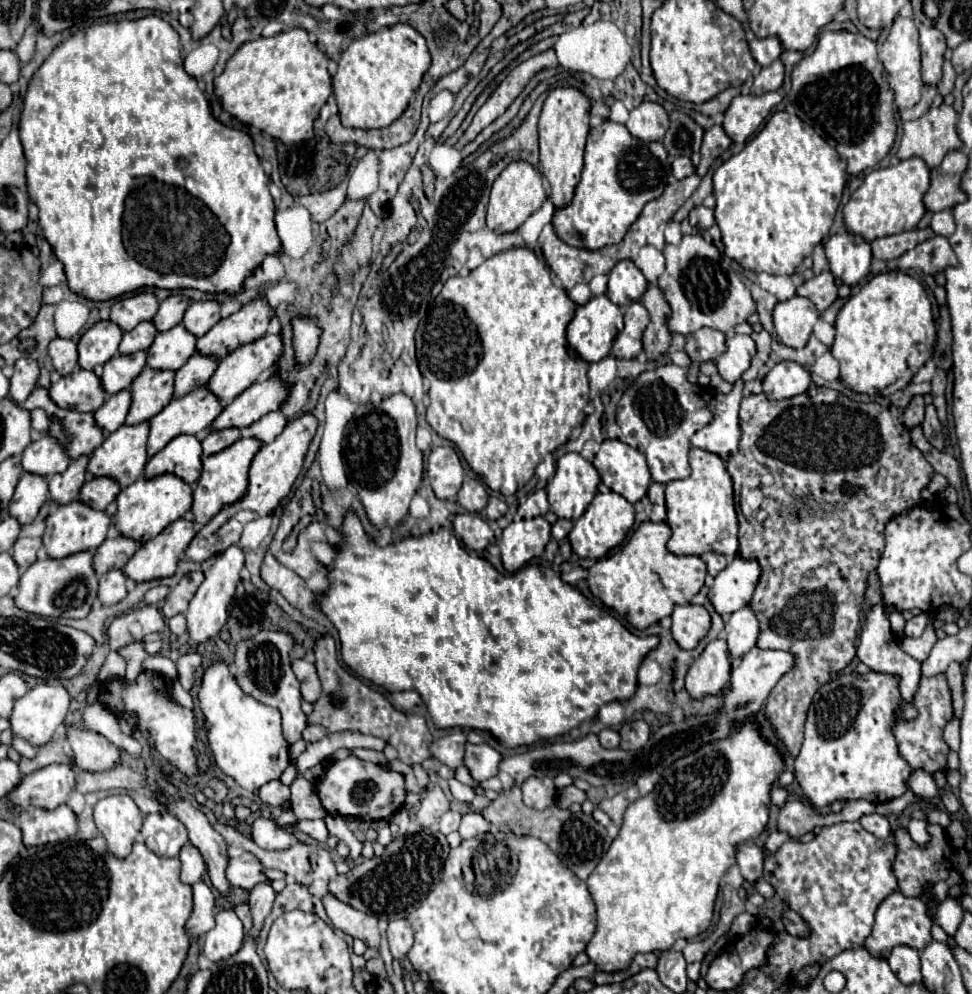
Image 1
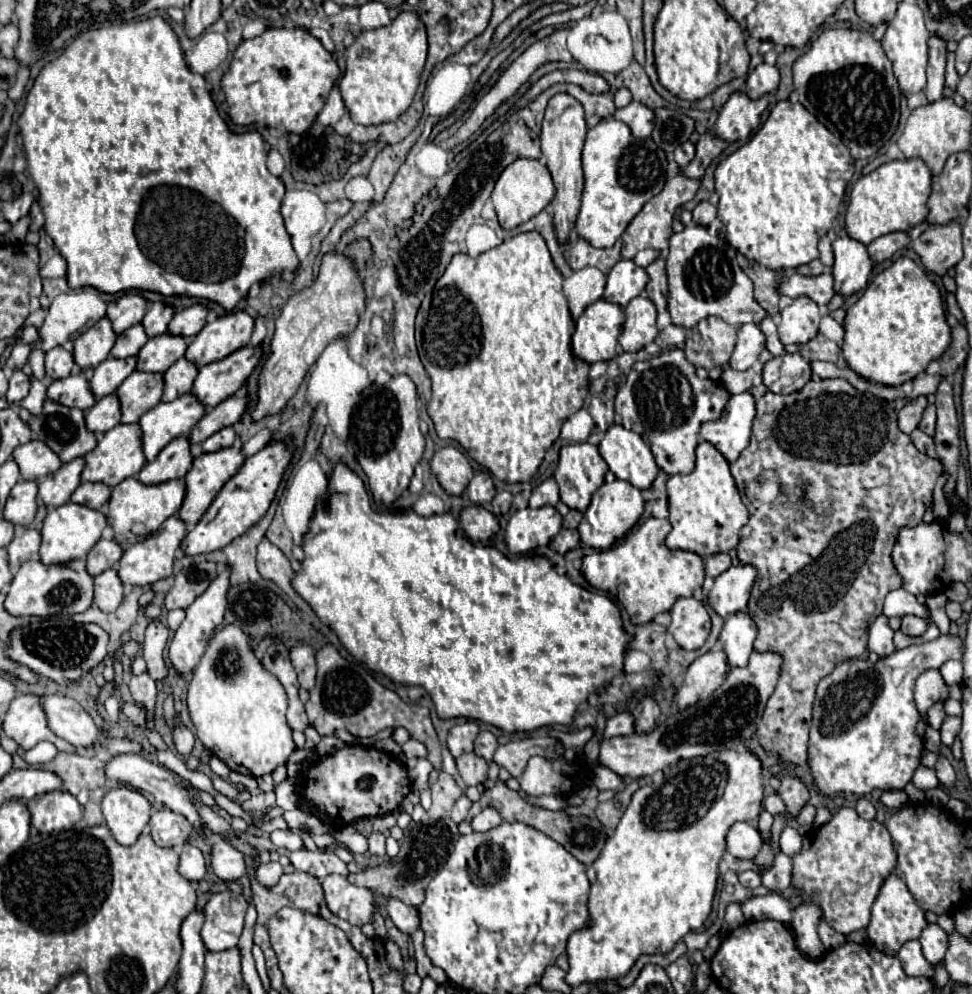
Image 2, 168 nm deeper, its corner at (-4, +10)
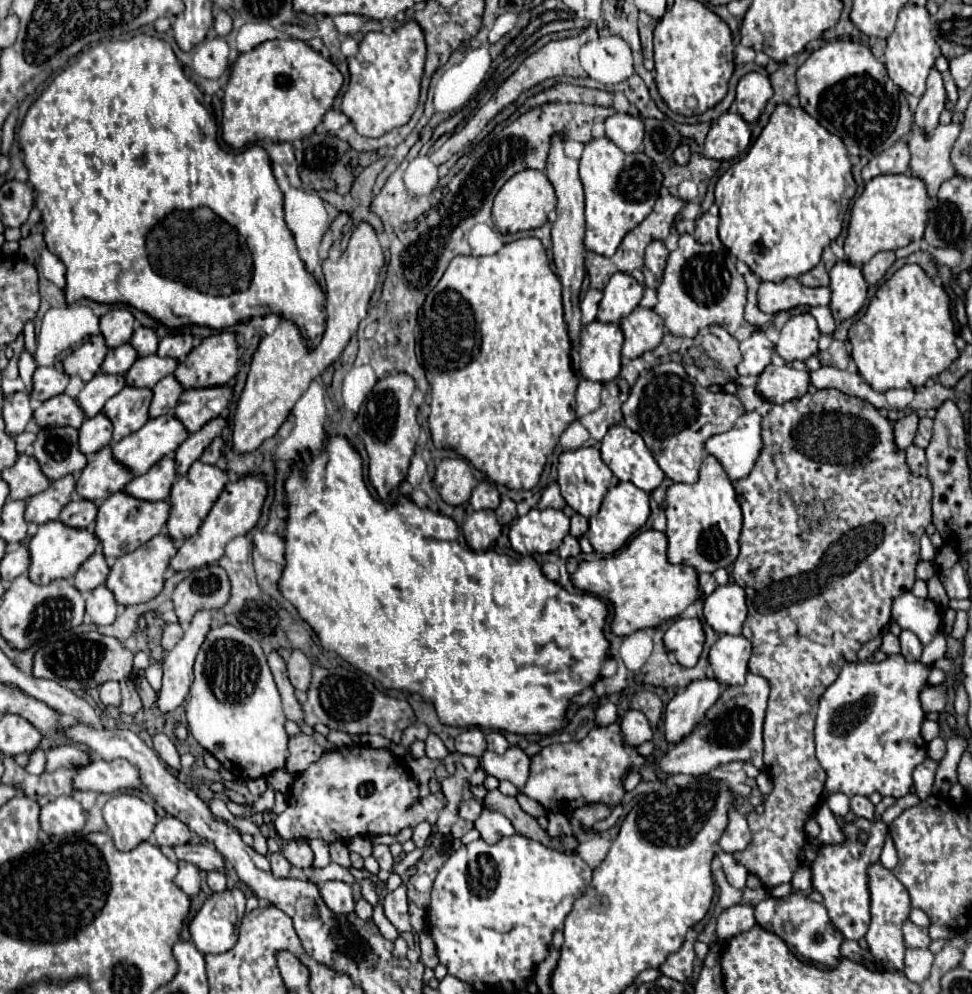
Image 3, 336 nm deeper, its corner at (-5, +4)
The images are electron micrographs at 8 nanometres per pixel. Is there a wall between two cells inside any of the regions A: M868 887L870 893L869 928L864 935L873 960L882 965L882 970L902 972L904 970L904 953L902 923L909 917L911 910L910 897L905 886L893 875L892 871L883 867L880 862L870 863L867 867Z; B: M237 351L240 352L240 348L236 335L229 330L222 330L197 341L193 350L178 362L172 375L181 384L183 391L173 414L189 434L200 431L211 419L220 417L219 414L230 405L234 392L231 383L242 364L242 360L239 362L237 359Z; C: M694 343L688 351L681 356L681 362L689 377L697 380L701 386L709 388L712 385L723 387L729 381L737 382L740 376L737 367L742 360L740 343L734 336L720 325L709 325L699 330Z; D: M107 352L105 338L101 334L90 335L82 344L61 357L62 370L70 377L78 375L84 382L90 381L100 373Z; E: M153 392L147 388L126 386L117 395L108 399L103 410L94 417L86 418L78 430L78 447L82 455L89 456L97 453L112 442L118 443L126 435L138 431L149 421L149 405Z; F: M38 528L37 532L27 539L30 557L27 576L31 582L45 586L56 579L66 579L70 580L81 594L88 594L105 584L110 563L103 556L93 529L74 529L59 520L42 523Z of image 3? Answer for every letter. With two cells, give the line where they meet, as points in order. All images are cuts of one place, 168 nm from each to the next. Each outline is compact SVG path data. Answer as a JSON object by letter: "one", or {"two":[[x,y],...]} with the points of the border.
{"A":"one","B":{"two":[[230,384],[193,387],[183,390]]},"C":"one","D":"one","E":{"two":[[102,411],[112,424],[112,441]]},"F":{"two":[[99,548],[78,567],[71,581]]}}

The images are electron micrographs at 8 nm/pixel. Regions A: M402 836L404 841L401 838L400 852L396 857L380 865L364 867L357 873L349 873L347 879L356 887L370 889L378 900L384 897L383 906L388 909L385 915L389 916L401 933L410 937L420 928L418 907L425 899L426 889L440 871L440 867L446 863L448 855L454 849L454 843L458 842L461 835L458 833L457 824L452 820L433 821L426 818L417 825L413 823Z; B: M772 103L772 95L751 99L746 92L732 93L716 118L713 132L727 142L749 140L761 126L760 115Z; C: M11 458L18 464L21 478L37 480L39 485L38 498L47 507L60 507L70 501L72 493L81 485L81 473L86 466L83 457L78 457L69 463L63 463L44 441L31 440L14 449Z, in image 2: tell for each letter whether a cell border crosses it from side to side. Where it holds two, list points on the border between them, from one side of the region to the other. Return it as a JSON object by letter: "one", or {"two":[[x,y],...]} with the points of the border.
{"A":{"two":[[384,903],[388,899],[395,898],[417,908]]},"B":"one","C":{"two":[[63,463],[53,472],[37,480]]}}

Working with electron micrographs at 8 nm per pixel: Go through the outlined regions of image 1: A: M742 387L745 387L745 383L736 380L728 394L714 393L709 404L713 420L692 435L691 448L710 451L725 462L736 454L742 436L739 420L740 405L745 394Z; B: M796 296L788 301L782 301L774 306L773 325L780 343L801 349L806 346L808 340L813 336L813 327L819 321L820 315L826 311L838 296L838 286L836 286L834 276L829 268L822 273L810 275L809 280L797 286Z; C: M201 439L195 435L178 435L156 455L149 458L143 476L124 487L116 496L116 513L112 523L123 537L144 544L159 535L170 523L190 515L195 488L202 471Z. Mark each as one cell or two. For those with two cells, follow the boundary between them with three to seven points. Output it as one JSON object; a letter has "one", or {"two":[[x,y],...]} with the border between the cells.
{"A":"one","B":{"two":[[797,295],[807,298],[819,315]]},"C":{"two":[[142,476],[150,478],[157,474],[171,473],[184,480],[192,488]]}}

